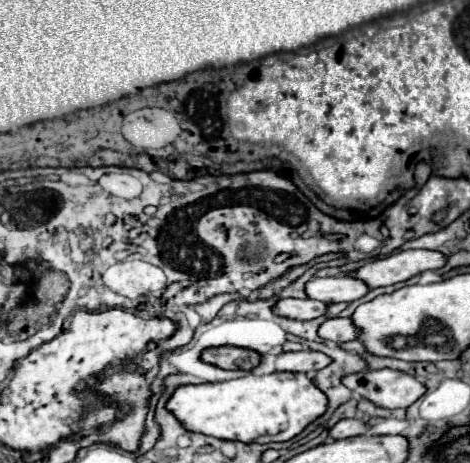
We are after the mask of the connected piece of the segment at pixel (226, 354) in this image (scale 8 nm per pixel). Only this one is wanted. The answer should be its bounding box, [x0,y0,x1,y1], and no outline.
[201,347,261,371]

